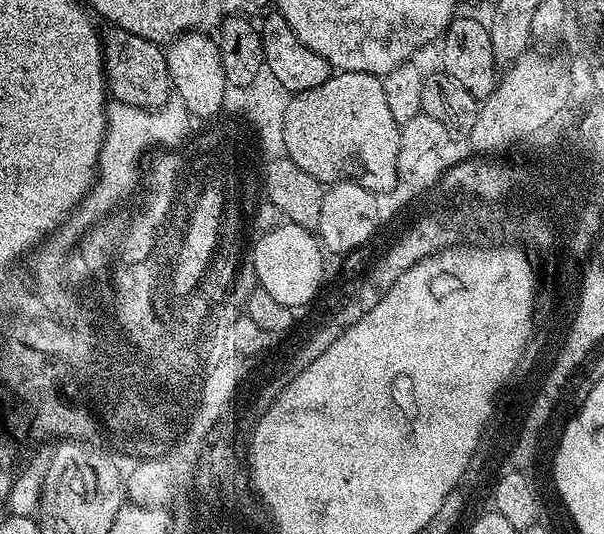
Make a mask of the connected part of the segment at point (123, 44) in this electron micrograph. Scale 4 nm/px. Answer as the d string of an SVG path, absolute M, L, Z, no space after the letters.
M112 27L111 29L108 29L108 31L109 32L107 34L104 33L104 36L102 37L102 56L104 58L106 89L108 90L110 97L113 100L123 102L125 105L139 106L140 108L148 108L150 110L157 110L157 109L160 109L161 107L164 107L166 101L170 99L170 95L171 95L169 67L166 66L166 58L165 58L164 49L160 45L157 45L156 43L154 43L152 40L139 38L138 35L131 34L129 31L125 31L122 28Z

